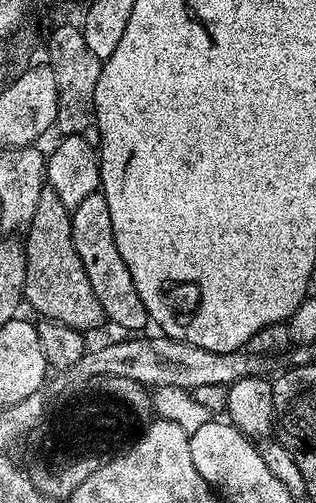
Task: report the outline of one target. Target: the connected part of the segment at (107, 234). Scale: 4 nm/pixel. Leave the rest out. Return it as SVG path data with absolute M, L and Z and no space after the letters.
M97 190L84 199L77 208L71 209L72 237L74 250L78 250L78 258L82 258L82 266L86 266L86 278L90 278L90 286L102 306L107 323L117 324L125 328L125 333L140 334L144 327L149 327L146 302L138 295L134 286L134 278L130 278L130 270L126 270L126 262L122 262L122 254L118 254L118 242L114 242L114 226L110 226L110 206L106 206L103 192Z

